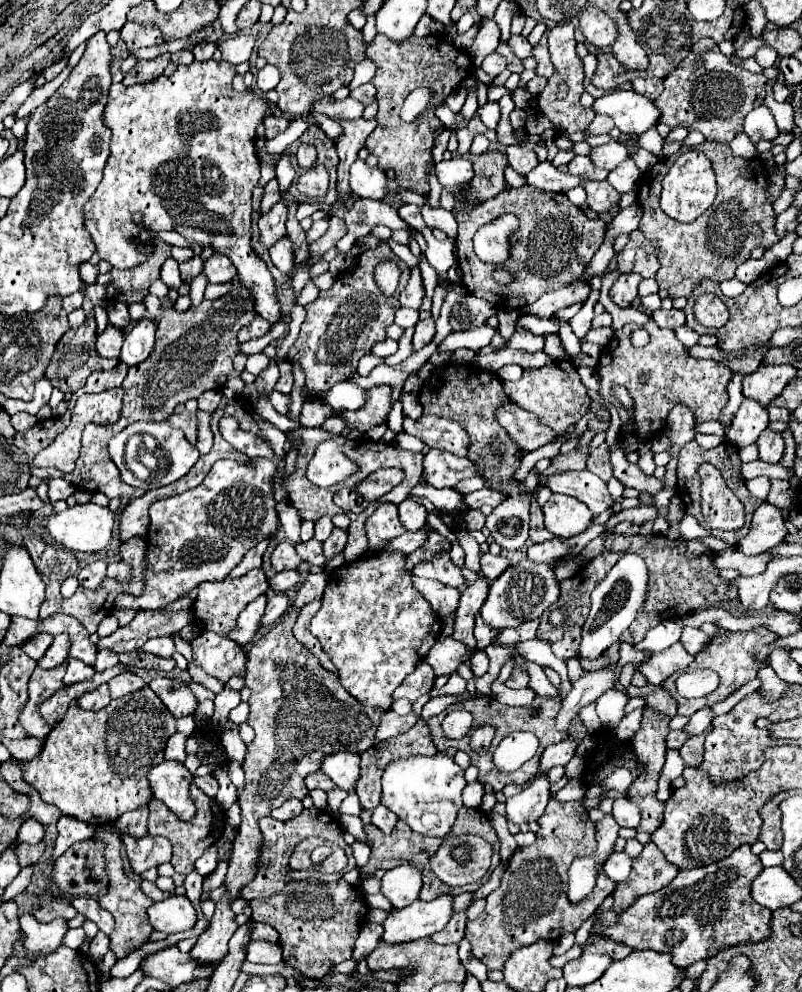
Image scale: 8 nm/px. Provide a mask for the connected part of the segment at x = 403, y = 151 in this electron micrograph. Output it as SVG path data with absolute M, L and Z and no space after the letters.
M376 34L376 38L366 46L366 58L370 58L376 64L376 76L372 78L372 84L376 86L378 100L378 126L368 136L366 148L378 158L380 170L388 166L396 170L396 180L400 188L428 194L428 174L434 174L432 146L444 130L444 124L434 116L432 108L424 110L414 122L404 122L400 118L400 108L406 96L422 86L434 92L434 104L442 104L446 96L470 76L470 58L466 52L442 40L442 36L412 36L410 40L396 44L382 34Z

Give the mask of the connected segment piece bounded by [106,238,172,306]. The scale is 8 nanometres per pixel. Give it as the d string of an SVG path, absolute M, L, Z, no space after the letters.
M154 238L152 242L154 254L150 256L148 262L134 266L130 270L112 270L112 282L108 284L108 302L124 302L134 304L140 302L146 294L148 294L148 286L152 280L156 280L160 276L160 268L164 264L164 260L170 256L170 244L166 244L160 238Z

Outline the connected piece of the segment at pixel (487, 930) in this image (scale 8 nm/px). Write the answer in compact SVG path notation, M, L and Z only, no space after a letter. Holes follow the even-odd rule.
M550 798L538 824L540 830L536 834L536 842L512 852L500 886L486 896L484 912L466 924L466 940L472 944L472 954L484 962L488 970L502 970L510 954L522 946L534 944L540 938L558 940L560 936L578 930L603 902L603 888L594 887L580 906L570 904L566 896L570 862L576 856L592 854L596 850L596 826L588 818L584 802L558 802ZM596 889L598 893L594 893Z

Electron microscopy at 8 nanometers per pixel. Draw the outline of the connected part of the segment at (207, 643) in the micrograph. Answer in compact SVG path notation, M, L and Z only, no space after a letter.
M204 632L192 642L194 648L194 662L208 672L210 676L216 676L220 682L228 682L232 674L244 674L246 672L246 654L242 646L234 644L230 638L218 636L216 632Z

